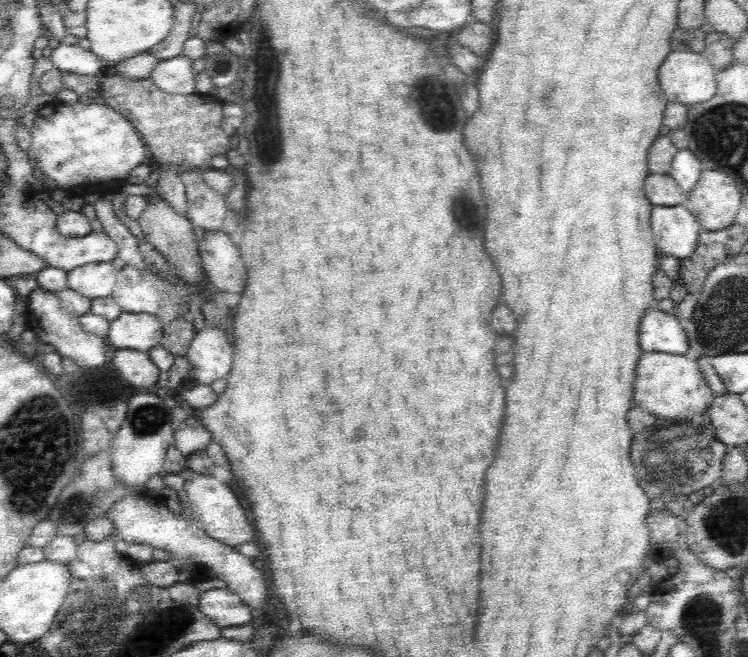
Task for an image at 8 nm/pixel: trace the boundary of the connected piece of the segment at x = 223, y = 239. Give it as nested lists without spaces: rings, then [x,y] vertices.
[[[220,230],[200,233],[199,251],[205,276],[214,290],[242,292],[246,286],[246,266],[230,235]]]

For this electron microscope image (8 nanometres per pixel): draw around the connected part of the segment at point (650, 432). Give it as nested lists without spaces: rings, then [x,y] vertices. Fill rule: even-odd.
[[[692,416],[690,420],[657,420],[654,426],[633,436],[631,462],[638,479],[644,479],[657,486],[664,493],[672,495],[698,492],[707,485],[715,486],[723,476],[723,456],[727,446],[715,437],[707,416]]]

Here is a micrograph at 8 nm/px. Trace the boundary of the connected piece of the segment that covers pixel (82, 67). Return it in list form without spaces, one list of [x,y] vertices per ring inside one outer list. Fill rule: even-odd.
[[[73,42],[74,46],[58,43],[53,50],[50,61],[58,71],[74,72],[76,74],[98,74],[100,62],[98,56],[84,42]],[[80,44],[80,46],[78,46]]]

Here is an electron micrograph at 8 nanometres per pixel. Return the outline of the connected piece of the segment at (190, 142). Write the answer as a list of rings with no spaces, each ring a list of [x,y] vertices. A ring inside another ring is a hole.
[[[114,74],[104,80],[100,96],[134,125],[146,150],[160,167],[207,170],[214,156],[230,150],[229,136],[220,129],[222,102],[203,89],[189,95],[170,94],[160,90],[150,78],[134,80]]]

